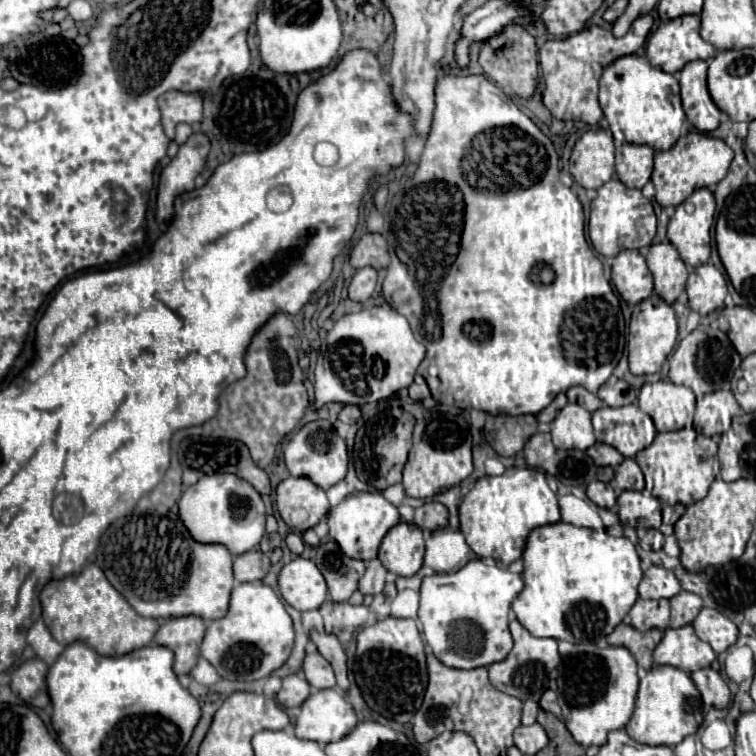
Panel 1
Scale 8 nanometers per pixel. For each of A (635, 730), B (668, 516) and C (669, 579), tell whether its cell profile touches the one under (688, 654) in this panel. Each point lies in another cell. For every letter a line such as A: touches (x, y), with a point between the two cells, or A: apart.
A: touches (672, 666)
B: apart
C: apart

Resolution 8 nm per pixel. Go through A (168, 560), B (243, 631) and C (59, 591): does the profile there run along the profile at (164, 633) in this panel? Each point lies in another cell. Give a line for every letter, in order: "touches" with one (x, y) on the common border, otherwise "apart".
A: touches (186, 615)
B: touches (203, 639)
C: touches (156, 632)

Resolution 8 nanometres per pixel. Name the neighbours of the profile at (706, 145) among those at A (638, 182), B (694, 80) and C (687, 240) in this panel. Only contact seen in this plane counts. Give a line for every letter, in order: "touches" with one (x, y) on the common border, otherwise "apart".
A: touches (652, 166)
B: touches (698, 131)
C: touches (691, 195)

